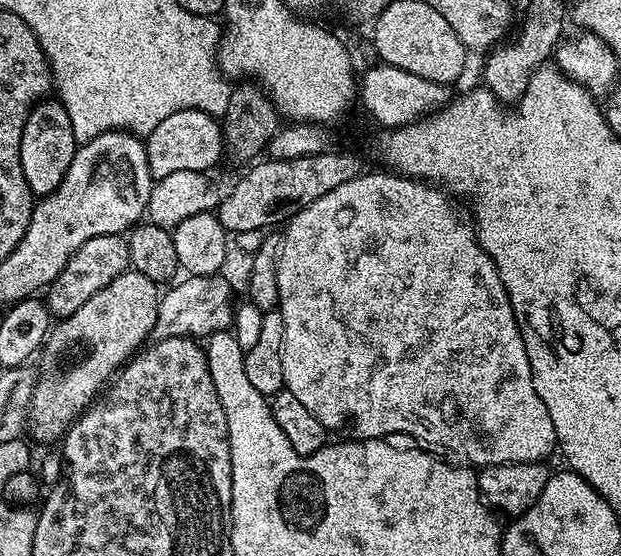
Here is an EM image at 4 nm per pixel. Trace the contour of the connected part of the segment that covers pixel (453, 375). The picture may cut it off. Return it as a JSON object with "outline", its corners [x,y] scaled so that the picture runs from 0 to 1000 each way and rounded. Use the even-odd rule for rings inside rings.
{"outline":[[[583,309],[572,324],[559,324],[559,331],[546,331],[546,338],[527,345],[527,353],[514,353],[514,360],[507,360],[507,367],[488,374],[473,392],[457,401],[456,415],[459,414],[459,421],[451,423],[452,450],[446,455],[446,495],[449,496],[449,556],[459,585],[456,590],[456,683],[459,685],[459,700],[465,701],[469,712],[478,714],[501,739],[501,748],[507,748],[507,755],[522,763],[525,775],[557,773],[562,779],[557,782],[575,791],[591,788],[620,791],[633,784],[626,781],[654,781],[659,788],[673,788],[678,793],[673,797],[683,799],[686,804],[704,806],[697,802],[712,802],[713,808],[738,817],[742,822],[738,826],[747,827],[762,842],[802,838],[804,835],[823,835],[824,831],[878,831],[882,826],[882,817],[889,809],[892,815],[899,808],[894,763],[887,763],[887,741],[881,741],[881,727],[874,727],[874,719],[868,719],[868,705],[862,705],[858,671],[855,669],[855,655],[849,647],[849,626],[842,619],[839,592],[833,586],[833,570],[823,554],[816,525],[810,518],[810,504],[804,504],[804,489],[797,482],[791,460],[784,460],[784,453],[778,453],[778,446],[767,432],[763,408],[757,405],[752,392],[752,401],[749,401],[747,388],[729,372],[731,358],[712,336],[668,320],[654,320],[638,309],[618,311],[594,313],[594,309]]]}

